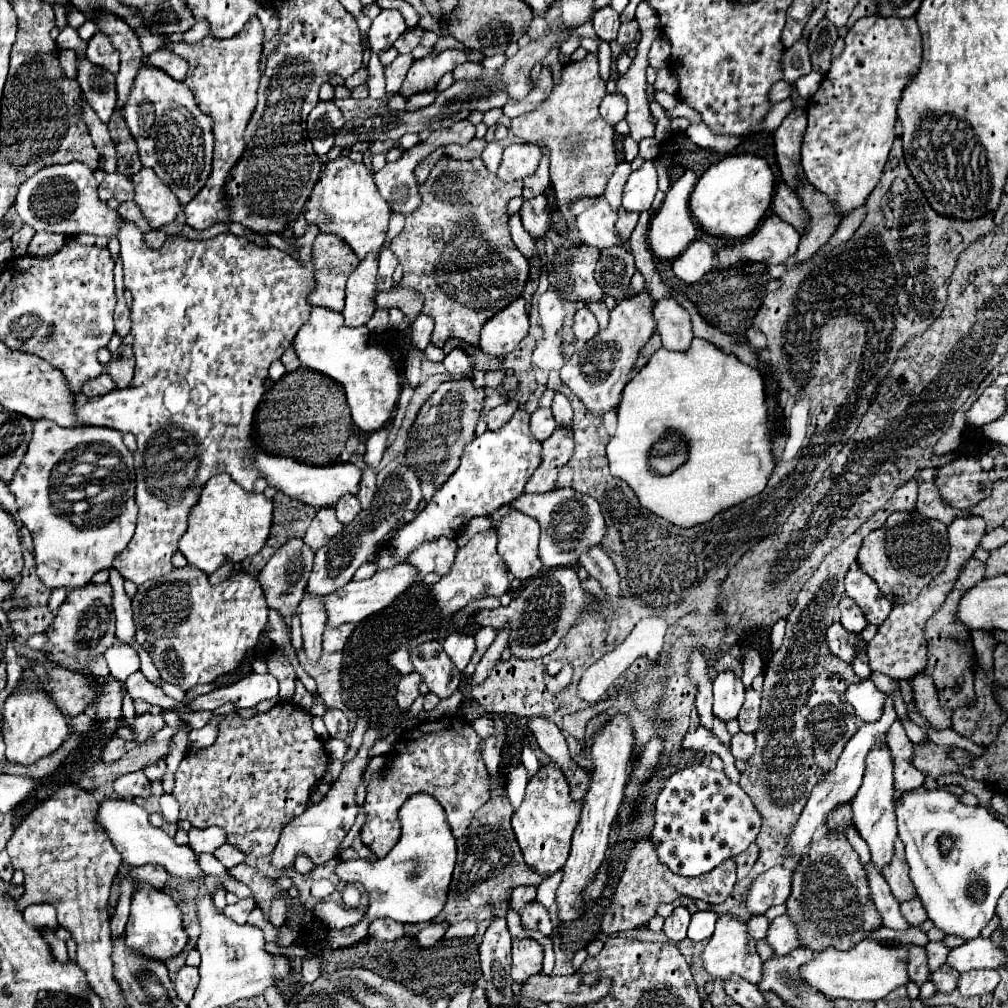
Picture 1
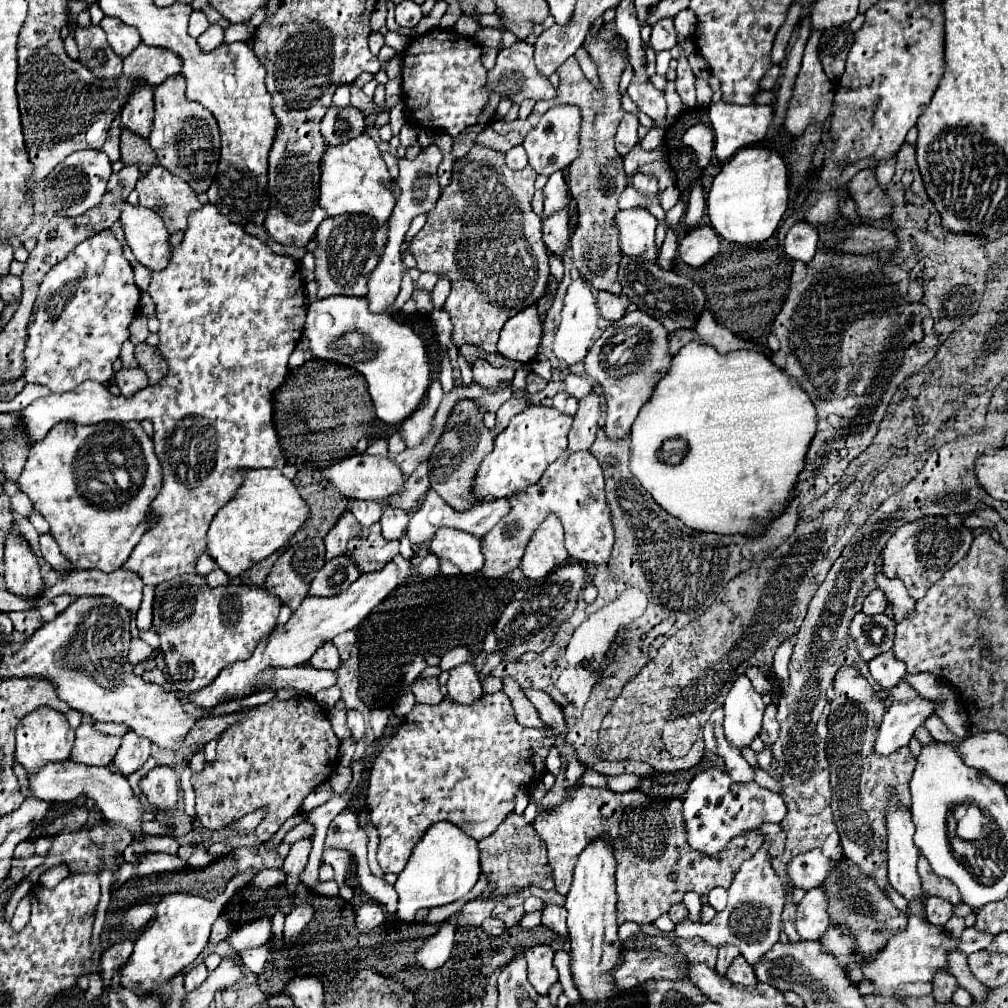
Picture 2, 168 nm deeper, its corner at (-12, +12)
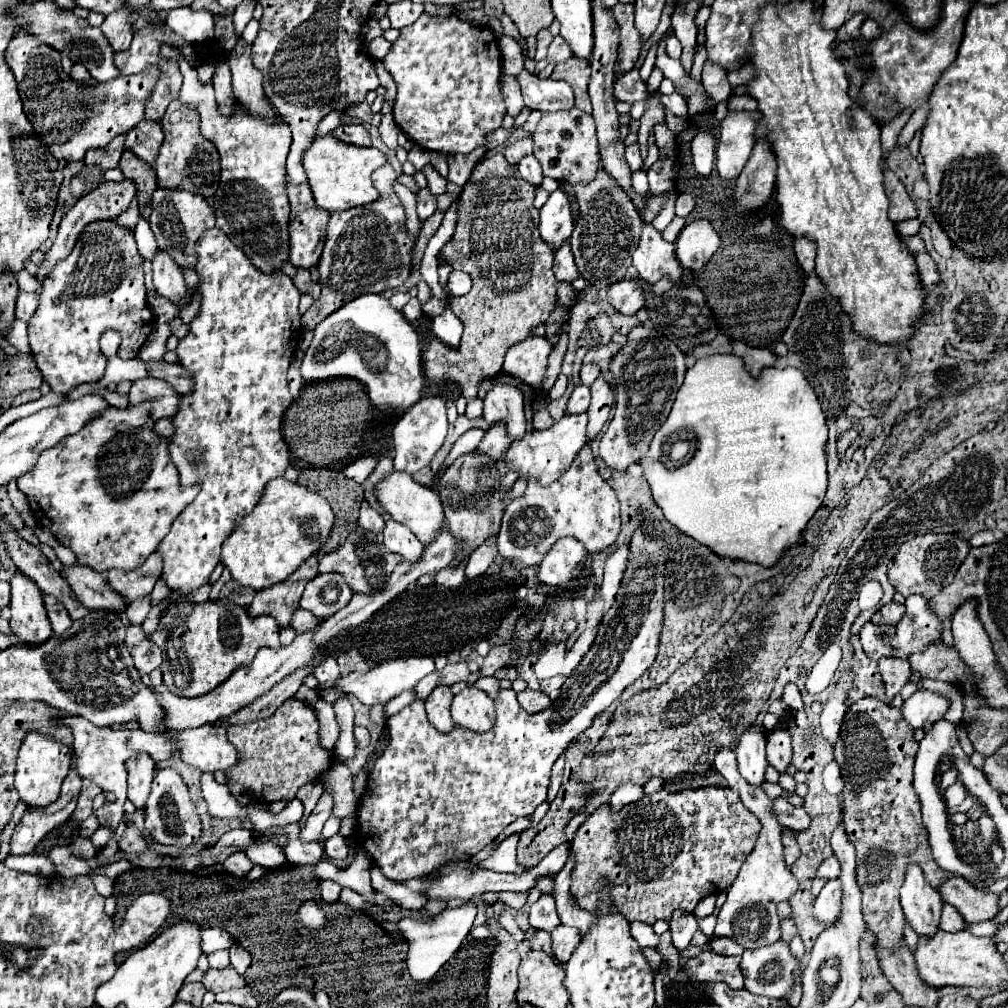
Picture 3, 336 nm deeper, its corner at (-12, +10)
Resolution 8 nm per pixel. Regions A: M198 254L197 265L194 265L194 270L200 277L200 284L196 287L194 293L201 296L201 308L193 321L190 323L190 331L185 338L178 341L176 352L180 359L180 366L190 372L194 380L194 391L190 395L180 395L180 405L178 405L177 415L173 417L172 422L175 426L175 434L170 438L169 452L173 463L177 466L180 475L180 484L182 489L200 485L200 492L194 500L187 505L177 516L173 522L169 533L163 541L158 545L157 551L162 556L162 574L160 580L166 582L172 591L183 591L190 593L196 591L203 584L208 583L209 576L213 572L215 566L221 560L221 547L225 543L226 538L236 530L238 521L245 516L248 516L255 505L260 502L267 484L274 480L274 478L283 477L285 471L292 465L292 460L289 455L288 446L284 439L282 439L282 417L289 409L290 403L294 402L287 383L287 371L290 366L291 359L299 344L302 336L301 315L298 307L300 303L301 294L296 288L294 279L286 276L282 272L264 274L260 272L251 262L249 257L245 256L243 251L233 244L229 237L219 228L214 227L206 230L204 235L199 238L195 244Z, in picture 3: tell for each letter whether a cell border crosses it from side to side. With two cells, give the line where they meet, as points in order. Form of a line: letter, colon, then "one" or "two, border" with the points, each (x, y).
A: one

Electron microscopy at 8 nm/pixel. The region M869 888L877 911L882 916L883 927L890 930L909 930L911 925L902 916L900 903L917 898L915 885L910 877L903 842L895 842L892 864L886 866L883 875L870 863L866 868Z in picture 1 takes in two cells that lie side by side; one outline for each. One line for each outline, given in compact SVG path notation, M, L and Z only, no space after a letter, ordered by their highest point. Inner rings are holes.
M897 838L895 842L894 858L892 864L886 866L883 875L888 882L891 893L900 903L917 898L915 885L910 877L903 842Z
M872 863L867 866L866 875L874 904L882 916L883 927L897 931L909 930L911 925L903 918L900 902L891 893L890 886L884 876L877 872Z

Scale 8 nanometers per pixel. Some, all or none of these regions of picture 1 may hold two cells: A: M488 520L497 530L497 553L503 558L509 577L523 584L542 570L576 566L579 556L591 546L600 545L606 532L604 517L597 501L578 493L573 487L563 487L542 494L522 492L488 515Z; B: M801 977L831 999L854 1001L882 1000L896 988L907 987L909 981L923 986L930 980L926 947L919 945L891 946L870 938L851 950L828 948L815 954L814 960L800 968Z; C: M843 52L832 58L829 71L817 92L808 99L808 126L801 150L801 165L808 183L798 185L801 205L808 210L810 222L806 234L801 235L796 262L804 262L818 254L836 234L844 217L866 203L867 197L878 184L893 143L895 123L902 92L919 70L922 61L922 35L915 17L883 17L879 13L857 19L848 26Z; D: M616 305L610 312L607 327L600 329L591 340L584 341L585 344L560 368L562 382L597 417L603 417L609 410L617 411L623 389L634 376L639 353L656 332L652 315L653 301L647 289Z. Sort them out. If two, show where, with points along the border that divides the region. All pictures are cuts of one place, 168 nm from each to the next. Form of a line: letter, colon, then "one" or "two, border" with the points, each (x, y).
A: two, border (494, 527), (513, 509), (517, 509), (532, 517), (539, 524), (537, 550), (544, 569)
B: two, border (908, 946), (907, 973), (910, 980)
C: two, border (808, 183), (810, 182), (824, 193), (843, 217)
D: one

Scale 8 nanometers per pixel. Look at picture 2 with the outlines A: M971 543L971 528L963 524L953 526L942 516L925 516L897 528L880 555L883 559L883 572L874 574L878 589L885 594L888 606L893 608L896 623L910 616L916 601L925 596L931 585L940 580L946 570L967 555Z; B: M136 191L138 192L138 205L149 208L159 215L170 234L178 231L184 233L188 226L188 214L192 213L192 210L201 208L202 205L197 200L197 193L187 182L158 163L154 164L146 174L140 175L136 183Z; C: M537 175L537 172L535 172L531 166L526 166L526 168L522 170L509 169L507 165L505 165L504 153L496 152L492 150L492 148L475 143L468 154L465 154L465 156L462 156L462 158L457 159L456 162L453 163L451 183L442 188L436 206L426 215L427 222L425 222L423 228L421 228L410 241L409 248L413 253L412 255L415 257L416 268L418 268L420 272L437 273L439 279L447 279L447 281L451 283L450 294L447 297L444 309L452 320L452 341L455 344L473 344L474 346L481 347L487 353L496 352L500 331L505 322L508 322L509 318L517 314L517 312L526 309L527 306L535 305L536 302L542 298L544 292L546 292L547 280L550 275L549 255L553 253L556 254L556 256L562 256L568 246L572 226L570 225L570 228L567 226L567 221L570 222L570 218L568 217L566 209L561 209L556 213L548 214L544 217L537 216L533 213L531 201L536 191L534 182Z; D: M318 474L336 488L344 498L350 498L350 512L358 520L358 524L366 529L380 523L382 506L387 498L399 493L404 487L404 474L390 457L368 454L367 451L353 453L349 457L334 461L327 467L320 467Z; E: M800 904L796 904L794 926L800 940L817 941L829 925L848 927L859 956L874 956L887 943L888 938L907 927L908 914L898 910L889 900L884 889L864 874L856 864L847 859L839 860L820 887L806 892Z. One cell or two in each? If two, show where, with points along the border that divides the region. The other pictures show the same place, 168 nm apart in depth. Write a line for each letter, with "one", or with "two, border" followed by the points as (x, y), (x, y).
A: two, border (882, 573), (888, 577), (896, 577), (907, 592), (916, 600)
B: one
C: two, border (542, 217), (540, 223), (541, 237), (544, 245), (550, 252)
D: two, border (350, 499), (376, 500), (382, 504)
E: two, border (820, 887), (827, 896), (827, 914), (830, 924)

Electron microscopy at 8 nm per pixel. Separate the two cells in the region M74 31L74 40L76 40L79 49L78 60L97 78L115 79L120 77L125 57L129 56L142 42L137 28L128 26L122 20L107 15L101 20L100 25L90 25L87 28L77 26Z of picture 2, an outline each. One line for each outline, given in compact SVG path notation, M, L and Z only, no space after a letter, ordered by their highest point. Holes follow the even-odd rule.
M106 15L100 25L106 32L107 43L121 59L129 56L142 42L137 28L124 24L122 20Z
M101 25L77 26L74 37L79 49L80 62L97 78L115 79L122 74L124 59L121 59L109 43Z

